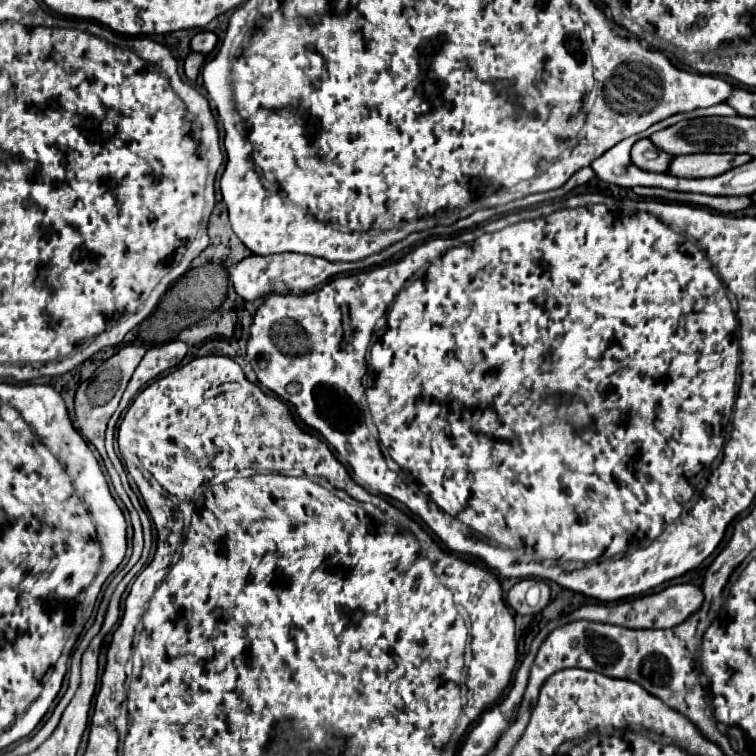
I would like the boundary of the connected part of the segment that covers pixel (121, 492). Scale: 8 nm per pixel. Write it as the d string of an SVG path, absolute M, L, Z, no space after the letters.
M127 345L127 347L121 347L113 357L109 357L107 361L103 361L103 363L95 369L95 375L93 375L87 383L81 383L79 389L77 389L77 393L75 393L75 423L77 423L77 427L81 429L81 435L83 435L87 441L91 441L91 443L97 447L97 451L101 453L114 489L124 502L129 513L131 513L131 524L133 529L135 529L135 535L133 535L133 552L127 563L127 567L133 567L142 555L144 545L143 529L141 521L139 521L139 515L137 515L135 507L133 507L130 498L127 496L120 477L114 469L107 455L107 451L105 451L105 429L107 429L107 423L109 423L111 415L115 413L115 409L117 409L119 401L121 401L123 391L127 389L127 383L129 383L133 371L137 369L137 365L141 363L141 359L143 359L145 353L147 353L147 347L143 347L143 345Z

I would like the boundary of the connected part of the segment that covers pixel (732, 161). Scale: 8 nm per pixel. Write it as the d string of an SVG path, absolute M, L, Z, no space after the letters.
M695 153L695 155L679 155L673 159L669 173L677 177L715 177L733 167L745 165L753 161L749 155L733 155L733 153Z

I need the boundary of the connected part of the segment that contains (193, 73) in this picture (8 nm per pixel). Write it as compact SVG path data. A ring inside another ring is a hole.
M189 53L187 55L187 59L185 59L185 75L187 75L187 79L191 79L191 81L197 79L203 61L205 61L205 55L201 55L201 53Z

